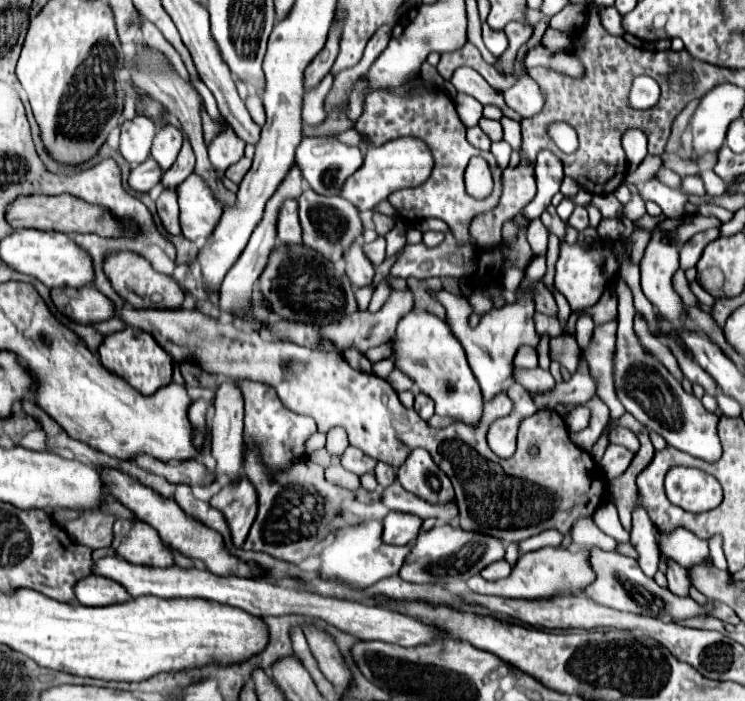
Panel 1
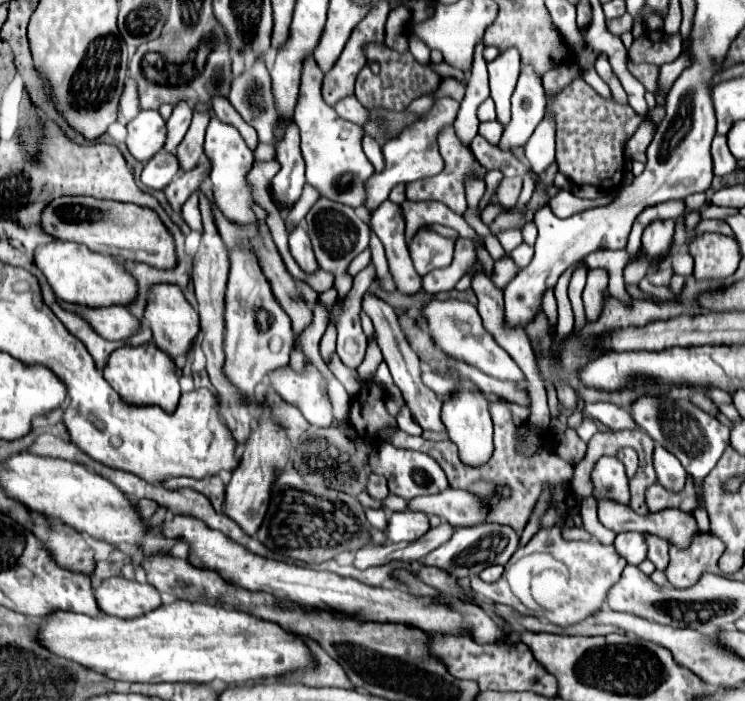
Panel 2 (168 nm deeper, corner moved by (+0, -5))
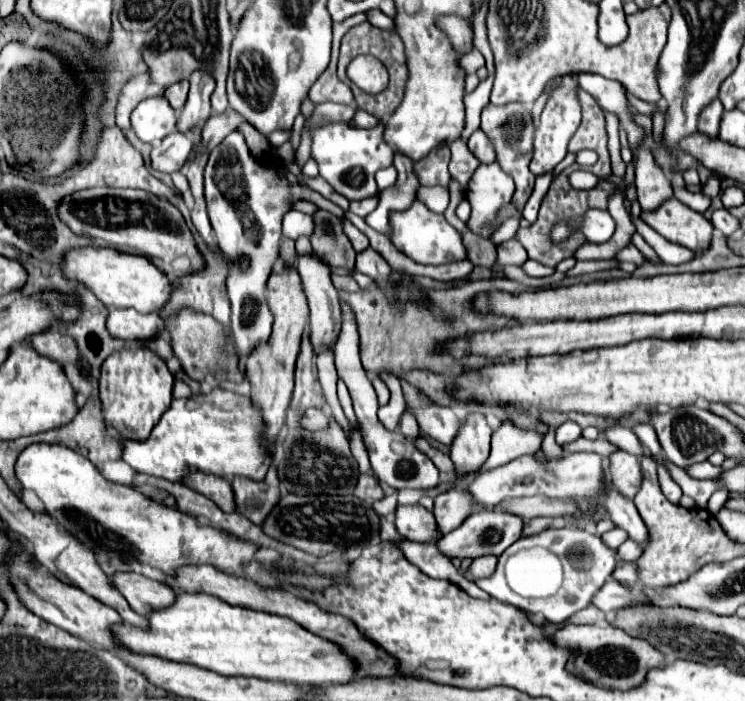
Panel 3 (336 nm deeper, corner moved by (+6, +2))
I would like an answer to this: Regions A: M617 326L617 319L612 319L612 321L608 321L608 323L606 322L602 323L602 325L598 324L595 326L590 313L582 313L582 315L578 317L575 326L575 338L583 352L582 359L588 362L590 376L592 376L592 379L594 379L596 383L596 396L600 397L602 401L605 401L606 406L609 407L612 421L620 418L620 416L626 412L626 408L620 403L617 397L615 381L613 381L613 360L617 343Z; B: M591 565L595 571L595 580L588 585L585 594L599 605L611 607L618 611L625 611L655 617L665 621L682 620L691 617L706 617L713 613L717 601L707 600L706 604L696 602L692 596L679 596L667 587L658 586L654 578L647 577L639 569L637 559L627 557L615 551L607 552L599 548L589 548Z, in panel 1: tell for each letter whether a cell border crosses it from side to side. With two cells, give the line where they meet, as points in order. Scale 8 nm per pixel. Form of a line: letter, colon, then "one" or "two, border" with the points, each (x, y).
A: two, border (595, 326), (585, 347), (581, 350)
B: one

